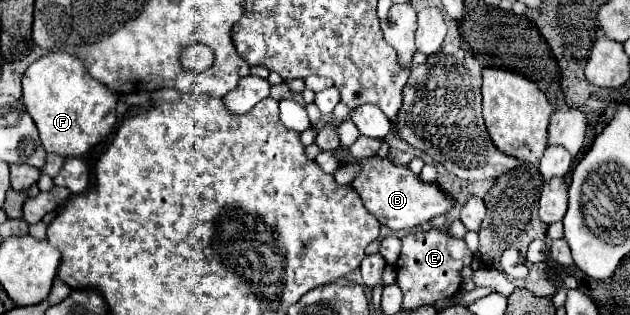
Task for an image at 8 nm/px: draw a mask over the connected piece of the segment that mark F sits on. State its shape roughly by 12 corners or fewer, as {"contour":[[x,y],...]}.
{"contour":[[68,52],[24,72],[46,152],[80,158],[116,124],[118,94]]}

